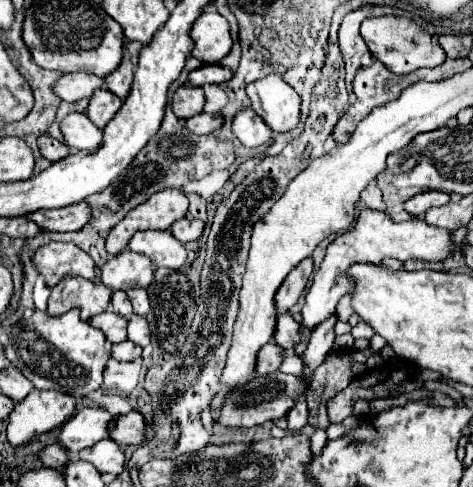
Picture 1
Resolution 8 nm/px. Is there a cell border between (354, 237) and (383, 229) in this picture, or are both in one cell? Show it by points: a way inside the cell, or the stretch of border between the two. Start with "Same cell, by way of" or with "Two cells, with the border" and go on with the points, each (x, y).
Same cell, by way of (369, 234)

